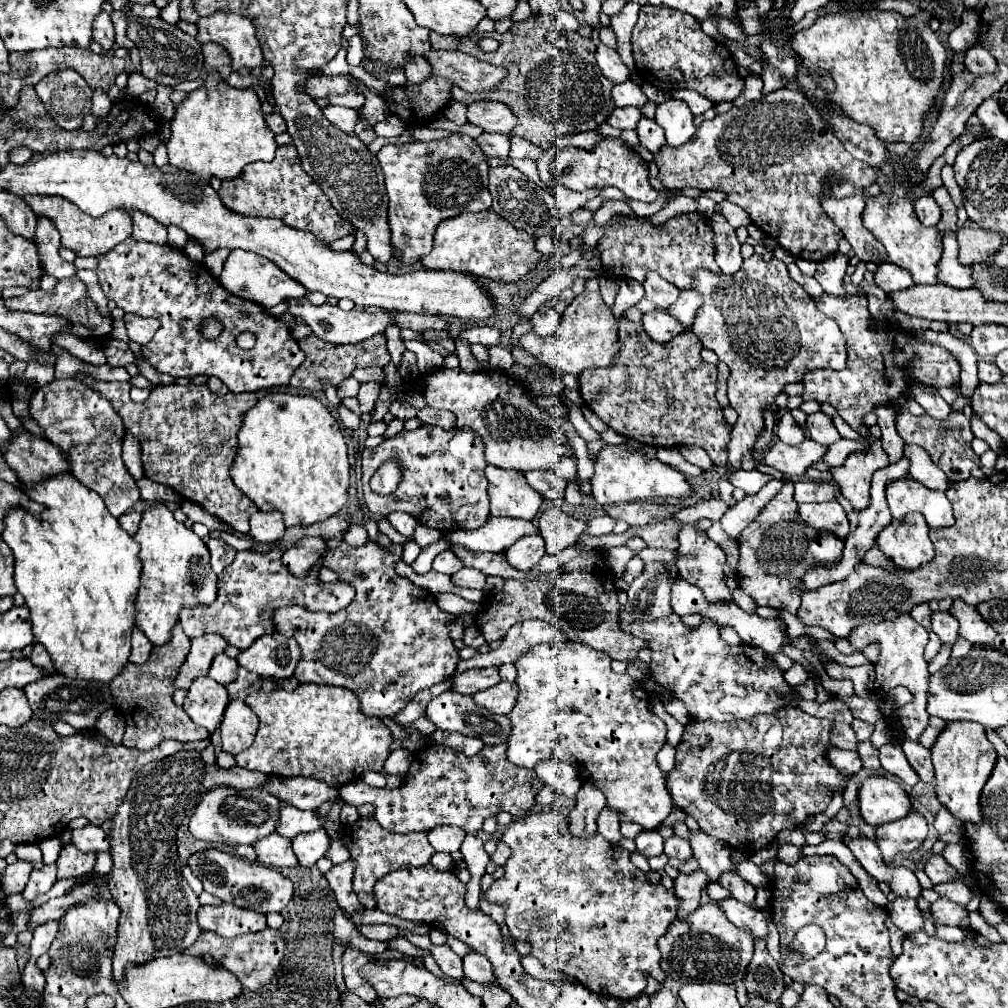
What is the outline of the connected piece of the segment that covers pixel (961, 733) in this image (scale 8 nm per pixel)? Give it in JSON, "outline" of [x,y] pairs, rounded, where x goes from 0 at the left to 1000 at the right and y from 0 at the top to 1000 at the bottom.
{"outline":[[[942,715],[933,725],[927,741],[925,755],[929,763],[929,791],[952,814],[974,814],[972,785],[982,771],[988,757],[988,743],[980,735],[978,723],[966,715]]]}

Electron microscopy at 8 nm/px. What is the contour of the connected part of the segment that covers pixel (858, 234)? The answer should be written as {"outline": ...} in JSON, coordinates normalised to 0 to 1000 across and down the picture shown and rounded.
{"outline":[[[843,193],[839,197],[817,197],[815,207],[821,215],[835,227],[839,239],[845,243],[845,249],[853,255],[853,259],[861,261],[877,261],[880,250],[873,239],[855,223],[855,207],[857,193]]]}

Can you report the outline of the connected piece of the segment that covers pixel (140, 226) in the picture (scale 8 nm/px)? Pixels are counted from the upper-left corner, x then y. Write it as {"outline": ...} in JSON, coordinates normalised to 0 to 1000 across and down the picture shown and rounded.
{"outline":[[[127,209],[127,211],[131,215],[131,219],[133,219],[131,235],[135,239],[147,239],[147,241],[155,241],[155,243],[167,241],[163,223],[159,223],[155,217],[151,217],[149,213],[143,213],[139,209]]]}

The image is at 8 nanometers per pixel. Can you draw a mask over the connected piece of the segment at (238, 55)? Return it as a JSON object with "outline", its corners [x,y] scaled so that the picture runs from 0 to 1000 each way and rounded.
{"outline":[[[214,13],[210,17],[198,17],[194,41],[218,43],[224,47],[232,61],[232,70],[240,66],[256,66],[262,63],[258,45],[252,35],[252,25],[246,17],[236,13]]]}

